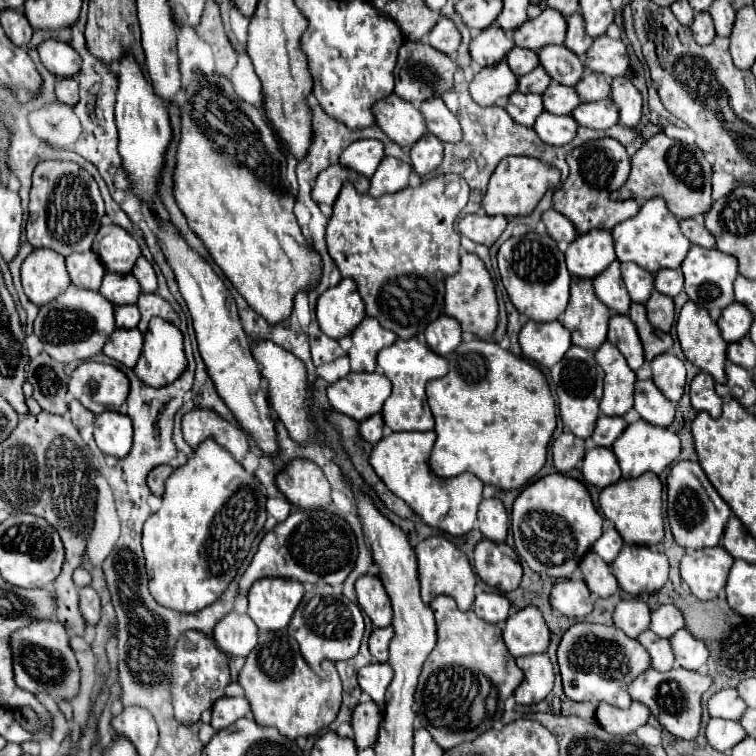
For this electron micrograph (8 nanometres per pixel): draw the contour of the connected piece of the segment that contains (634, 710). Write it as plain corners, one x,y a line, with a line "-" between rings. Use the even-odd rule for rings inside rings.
599,702
595,712
595,720
599,722
599,726
613,736
633,734
639,726
647,722
647,718
649,718
649,708
645,708
645,704
641,702
633,702
627,710
615,708
607,702

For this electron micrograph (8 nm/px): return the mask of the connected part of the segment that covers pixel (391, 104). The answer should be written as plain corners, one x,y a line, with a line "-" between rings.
391,94
385,100
379,100
371,108
375,124
399,146
411,148
415,140
425,134
425,120
421,112
407,100

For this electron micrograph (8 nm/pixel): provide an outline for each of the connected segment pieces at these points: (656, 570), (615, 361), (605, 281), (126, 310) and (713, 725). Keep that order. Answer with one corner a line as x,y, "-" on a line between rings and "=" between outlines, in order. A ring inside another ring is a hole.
623,546
611,564
619,588
631,596
653,594
667,582
667,556
647,546
=
603,342
595,350
595,360
605,372
605,392
601,398
601,412
629,412
633,408
635,372
627,366
625,356
613,344
=
615,260
613,264
609,264
609,268
605,272
595,276
593,278
593,290
595,290
595,296
611,312
627,314
629,306
631,306
631,300
629,300
629,294
627,294
627,288
625,288
619,266
621,266
621,262
=
117,306
115,308
117,328
137,328
139,324
139,310
137,306
=
711,718
705,726
705,738
715,750
729,752
737,742
745,738
745,732
741,732
741,724
735,720

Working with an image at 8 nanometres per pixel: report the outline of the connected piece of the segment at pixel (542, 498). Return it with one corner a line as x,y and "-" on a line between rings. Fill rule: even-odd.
561,472
547,474
527,484
513,502
511,530
515,548
527,566
537,574
551,578
571,578
581,558
601,536
601,528
603,518
593,506
585,484

